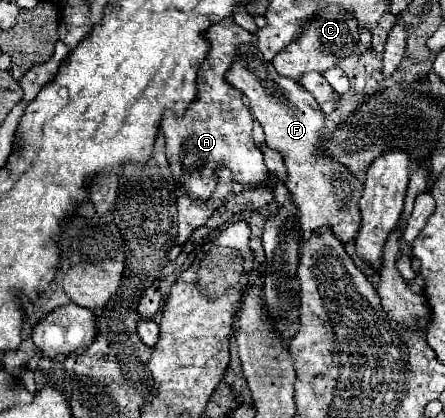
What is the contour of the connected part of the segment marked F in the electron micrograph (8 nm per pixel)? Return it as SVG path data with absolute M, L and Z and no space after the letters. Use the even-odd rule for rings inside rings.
M242 43L236 49L236 61L226 71L224 79L248 97L254 117L264 127L266 145L280 151L286 161L286 189L292 193L300 211L304 241L308 241L320 227L328 227L342 243L352 241L360 229L358 199L362 195L362 183L344 165L322 155L320 145L324 141L324 113L314 97L306 93L304 87L296 85L296 81L278 75L272 63L264 61L258 47L250 43Z

